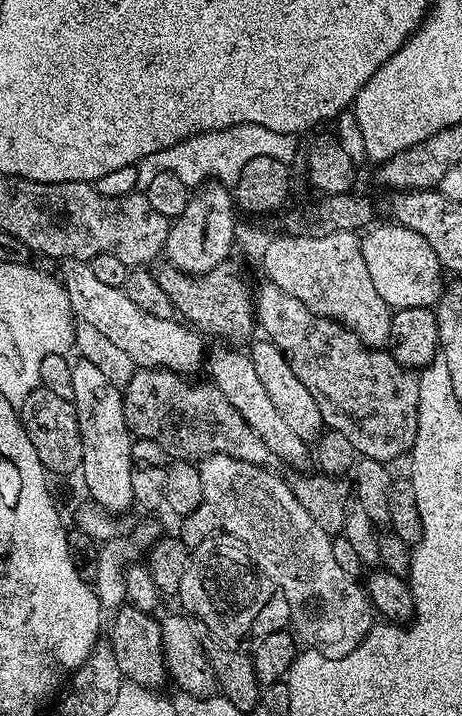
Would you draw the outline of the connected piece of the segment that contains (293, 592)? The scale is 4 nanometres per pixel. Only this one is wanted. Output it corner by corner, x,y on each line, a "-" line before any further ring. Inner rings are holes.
221,452
203,457
198,464
202,474
202,490
204,499
220,515
220,527
227,535
238,538
248,549
257,572
270,582
274,582
286,594
288,615
295,635
305,640
307,647
313,652
321,652
323,656
345,656
350,654
364,641
366,634
374,627
374,609
361,581
348,576
337,565
331,550
333,537
325,532
302,506
292,493
289,481
279,480
267,467
242,462
233,456

